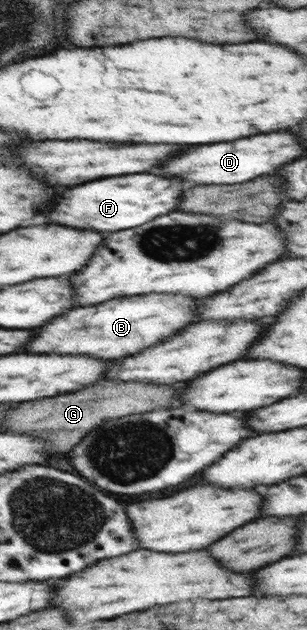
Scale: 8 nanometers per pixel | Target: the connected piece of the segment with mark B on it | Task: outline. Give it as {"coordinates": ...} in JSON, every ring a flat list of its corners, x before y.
{"coordinates":[[150,294,138,298,120,298,88,308,74,308,50,322,34,328,34,338,26,344,24,352,34,354,82,354,92,358,124,358,150,348,170,334,180,332,190,322,196,322,196,304,203,298,190,298,180,294]]}

